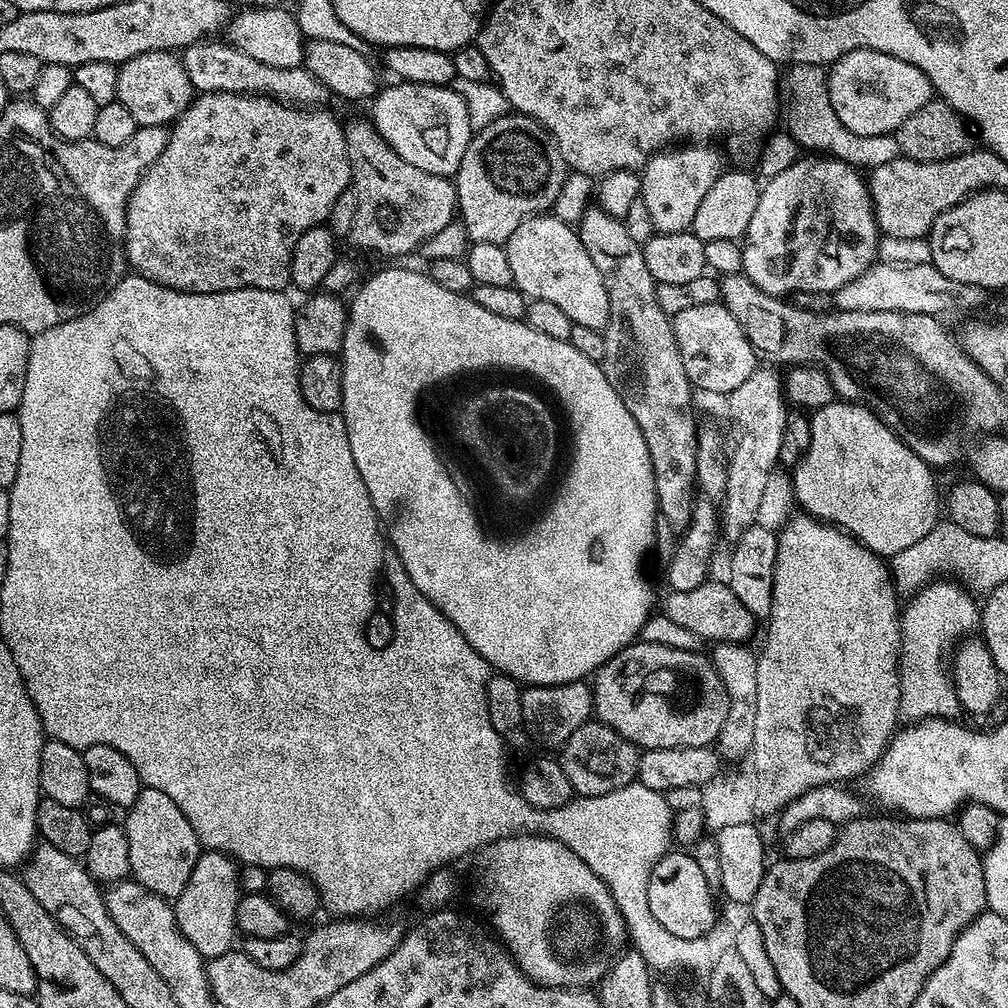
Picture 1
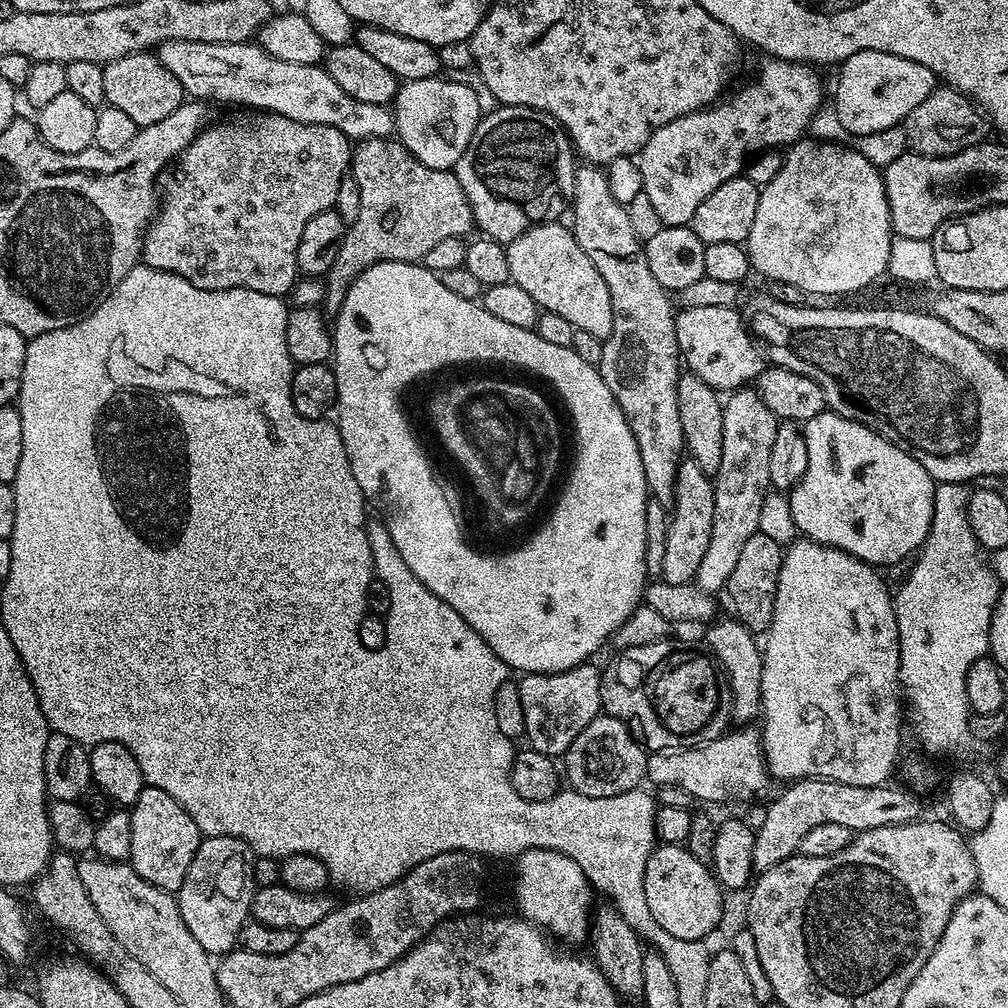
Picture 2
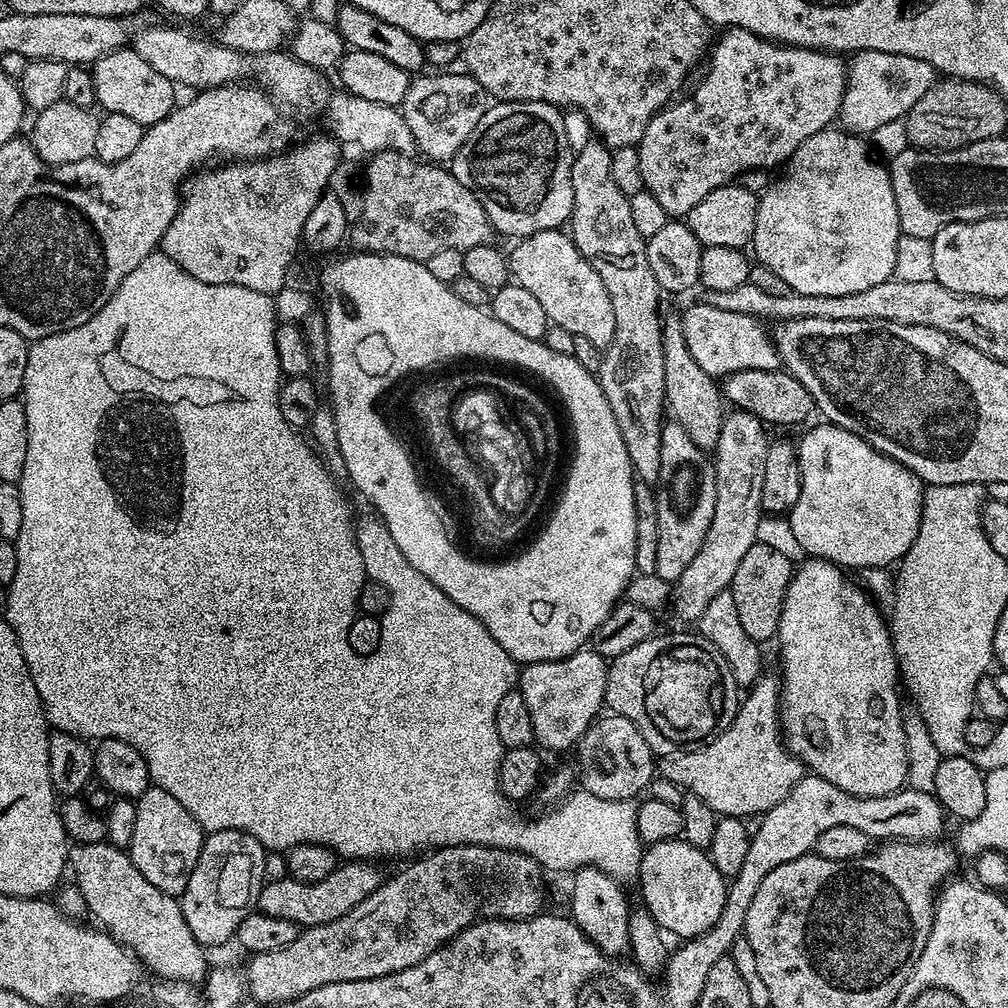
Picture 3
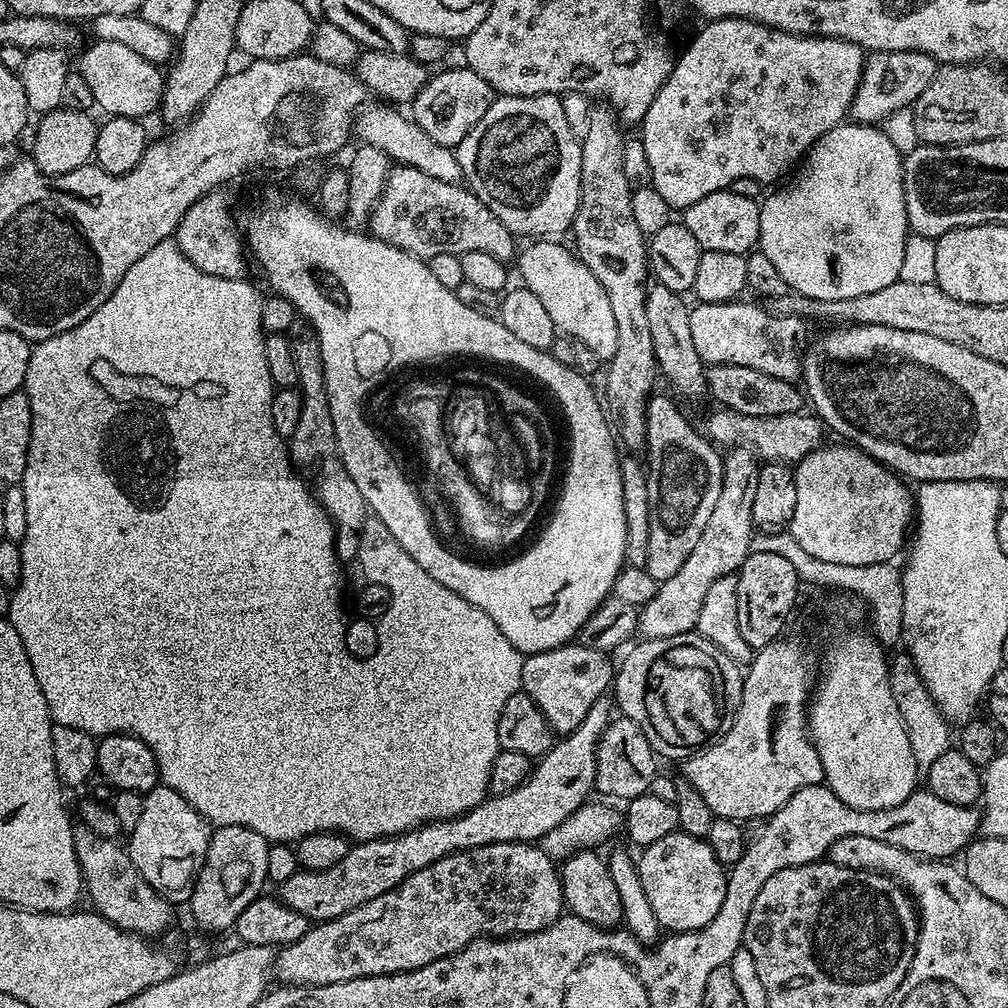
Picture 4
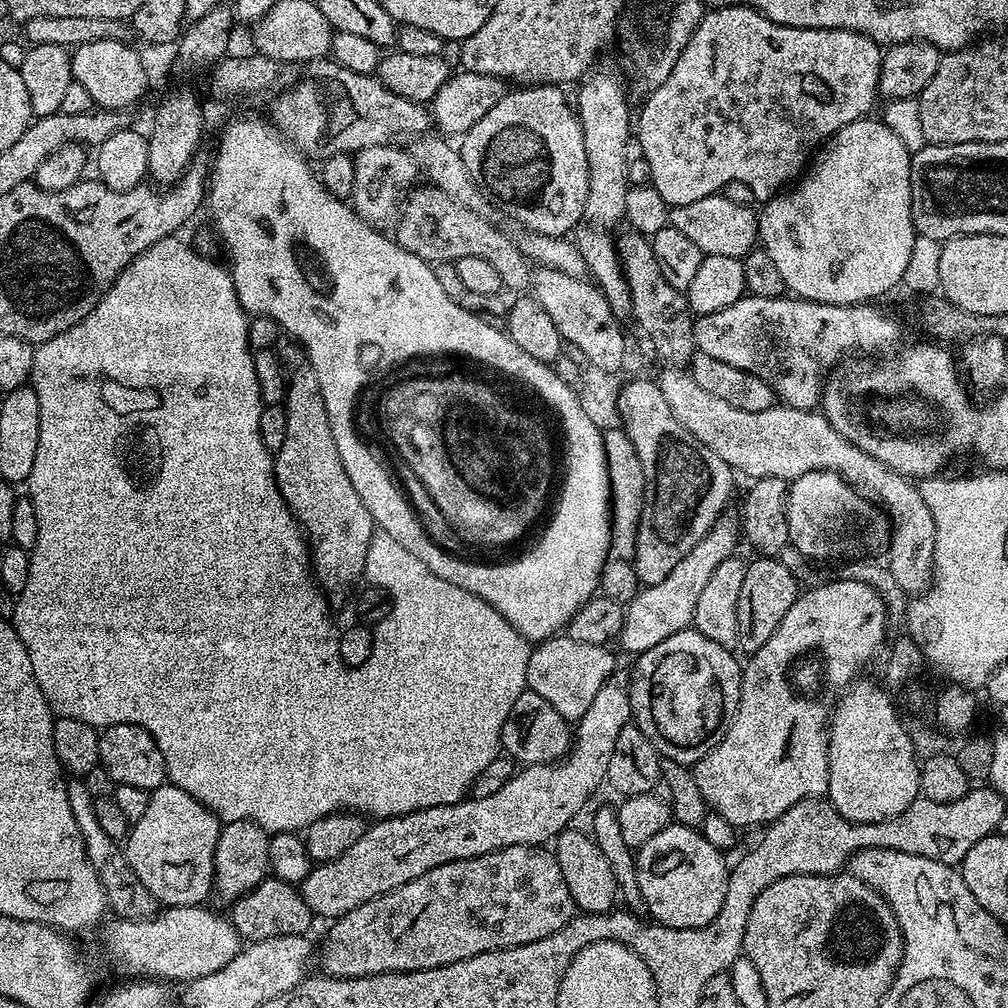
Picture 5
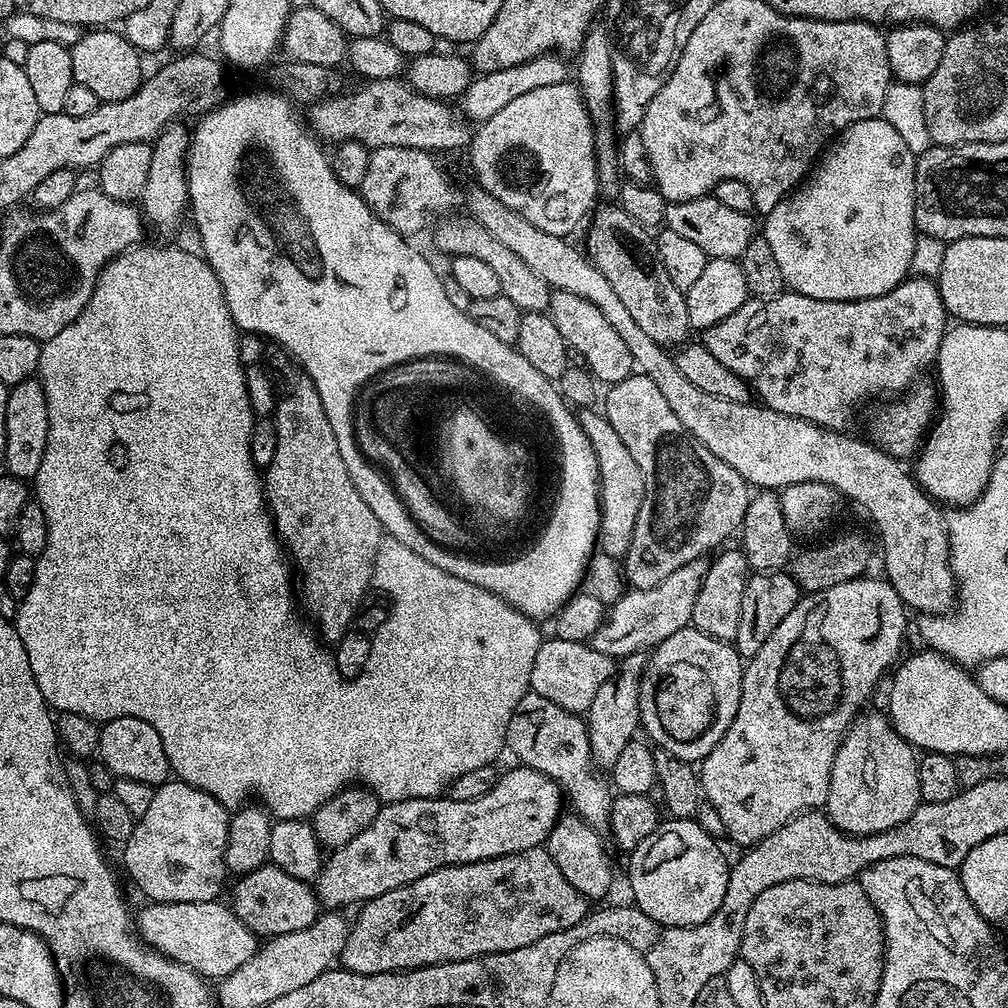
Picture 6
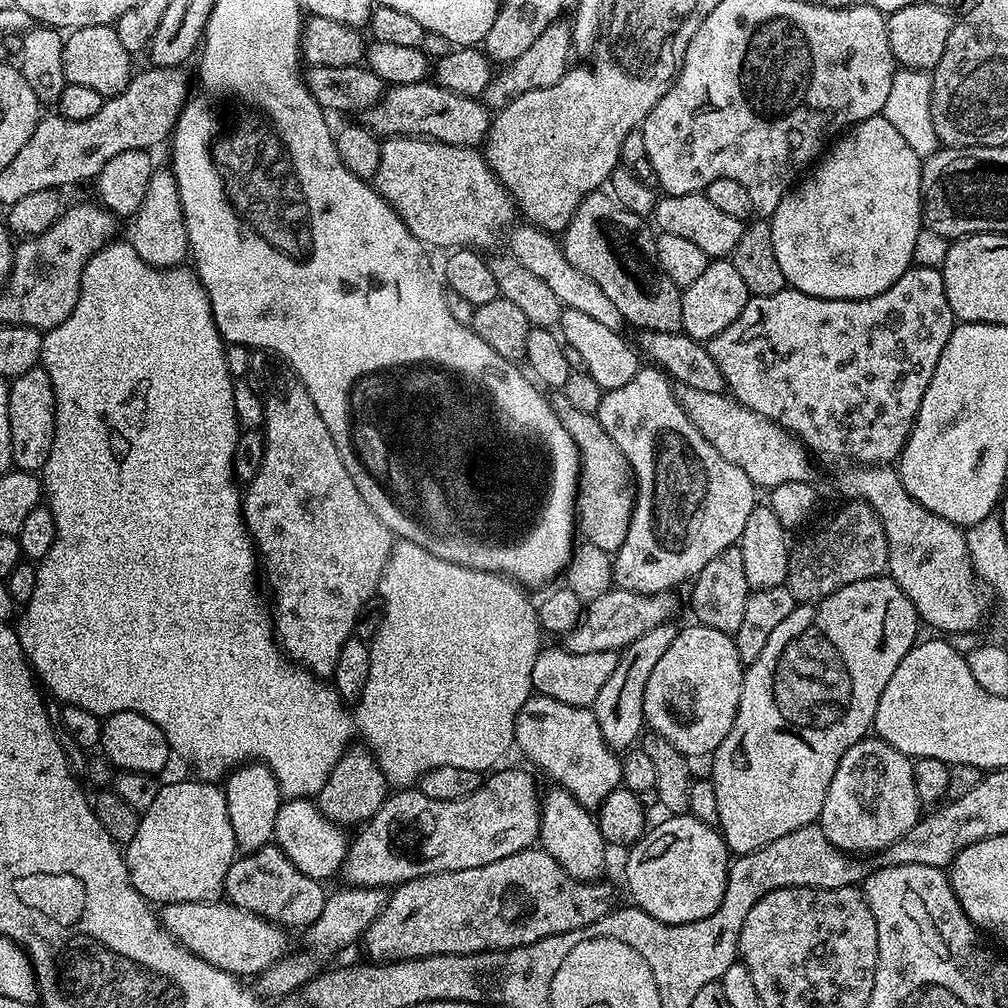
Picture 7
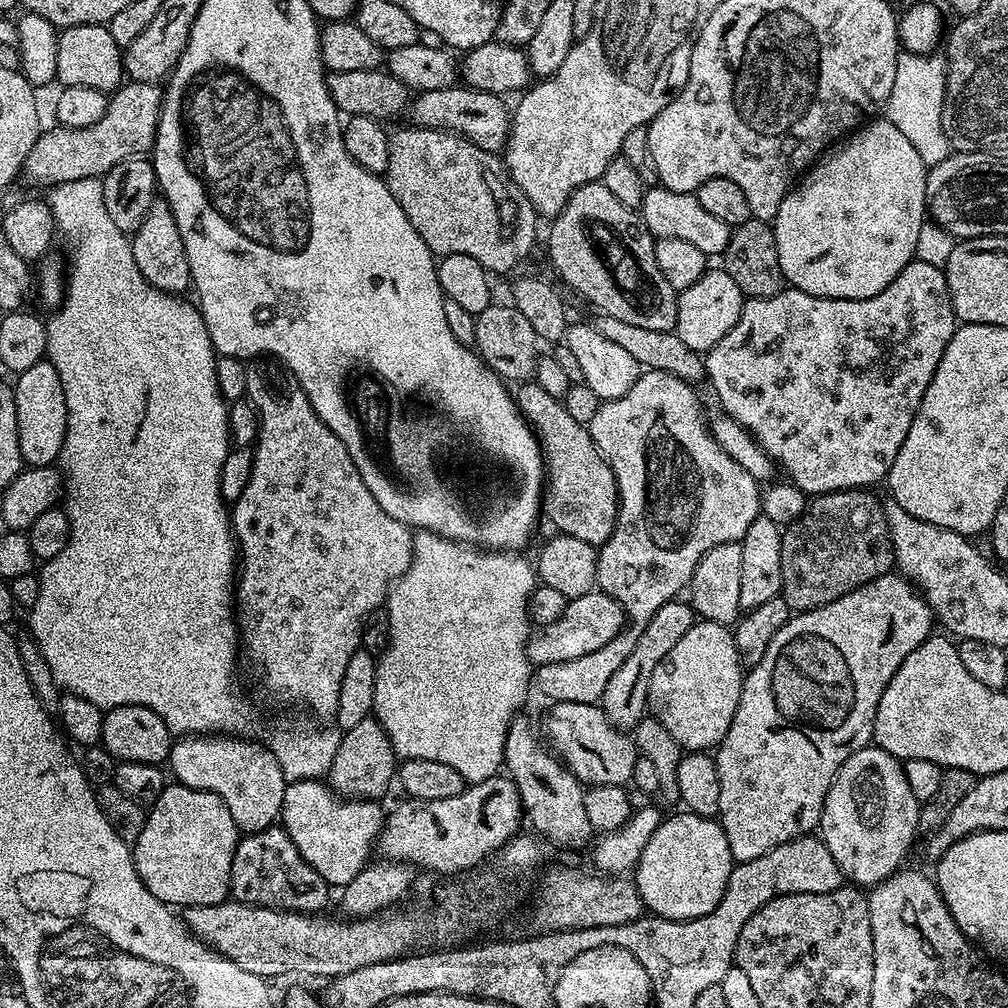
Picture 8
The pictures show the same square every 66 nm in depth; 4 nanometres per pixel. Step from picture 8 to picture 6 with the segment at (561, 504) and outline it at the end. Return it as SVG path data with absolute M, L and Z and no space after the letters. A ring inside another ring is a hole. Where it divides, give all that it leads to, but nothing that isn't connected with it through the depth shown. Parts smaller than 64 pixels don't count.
M582 408L576 412L576 421L594 446L600 475L600 529L596 531L599 551L610 558L623 561L630 550L634 538L634 522L638 522L638 510L642 510L642 498L646 494L646 482L638 462L630 455L630 450L618 438L618 430L599 411Z

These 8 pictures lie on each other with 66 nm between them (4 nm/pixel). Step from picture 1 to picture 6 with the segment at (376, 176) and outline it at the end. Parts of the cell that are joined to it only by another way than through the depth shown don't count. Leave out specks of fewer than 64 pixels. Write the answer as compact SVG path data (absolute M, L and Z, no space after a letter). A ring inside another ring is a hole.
M452 218L441 219L435 225L435 228L437 227L436 244L445 252L445 257L469 256L486 262L494 270L495 276L498 277L500 295L508 296L510 302L514 302L514 306L520 308L521 313L547 313L552 292L548 284L542 282L542 278L538 278L538 274L534 274L534 270L530 270L530 266L526 266L526 262L522 262L522 258L518 258L518 254L514 254L502 242L498 242L498 238L494 238L494 234L490 234L490 230L486 230L477 220L471 218L448 219Z

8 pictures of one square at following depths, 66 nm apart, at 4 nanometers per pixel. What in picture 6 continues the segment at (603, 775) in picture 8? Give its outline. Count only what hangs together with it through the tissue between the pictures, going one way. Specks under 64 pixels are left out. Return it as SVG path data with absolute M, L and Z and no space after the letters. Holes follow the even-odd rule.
M530 690L522 702L514 706L506 748L520 759L517 761L523 767L538 770L560 785L567 799L568 796L572 799L575 815L583 818L595 832L609 831L614 792L609 781L600 777L603 775L592 759L588 725L581 713L562 710L562 706L550 702L550 698L542 698L542 694Z

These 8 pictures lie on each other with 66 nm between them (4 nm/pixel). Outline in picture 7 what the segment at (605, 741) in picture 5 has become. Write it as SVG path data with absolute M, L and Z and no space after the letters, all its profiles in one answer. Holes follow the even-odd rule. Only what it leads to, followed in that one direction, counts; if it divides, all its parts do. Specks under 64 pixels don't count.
M669 622L654 626L654 630L648 630L634 642L630 642L628 647L619 653L620 661L618 666L614 666L614 674L606 678L606 683L602 685L602 690L598 690L598 698L594 698L591 710L598 718L602 726L602 734L606 742L614 750L628 750L641 739L646 728L644 719L644 699L646 698L646 682L650 682L650 673L654 666L658 666L662 654L666 654L666 649L670 642L674 642L678 631L677 625ZM508 768L505 772L496 770L491 773L492 776L483 781L479 790L474 794L470 794L466 798L458 798L454 802L442 802L438 798L426 798L426 794L422 794L418 790L396 790L389 795L384 801L383 806L378 810L378 814L374 814L374 818L369 820L367 824L359 829L360 832L349 843L348 853L344 859L342 869L343 883L354 888L382 888L391 889L397 884L405 884L411 880L420 880L424 876L430 874L438 874L439 872L453 872L454 870L474 870L474 866L490 866L490 862L498 862L498 858L510 858L510 854L518 854L522 850L533 847L537 843L540 834L540 802L541 793L536 793L536 780L528 772L523 772L520 768Z

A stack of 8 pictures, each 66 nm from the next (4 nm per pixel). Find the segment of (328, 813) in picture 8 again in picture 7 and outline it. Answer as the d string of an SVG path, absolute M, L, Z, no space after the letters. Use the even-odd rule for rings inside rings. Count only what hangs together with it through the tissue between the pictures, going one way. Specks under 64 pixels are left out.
M288 798L281 803L277 812L272 839L282 854L290 858L293 866L306 874L306 878L328 882L344 866L350 843L350 836L344 832L347 831L341 825L330 822L320 813L319 803L308 798Z

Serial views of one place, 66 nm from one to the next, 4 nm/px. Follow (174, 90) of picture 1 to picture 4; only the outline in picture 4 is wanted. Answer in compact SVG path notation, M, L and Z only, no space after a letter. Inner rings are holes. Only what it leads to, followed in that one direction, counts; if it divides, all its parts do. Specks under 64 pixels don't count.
M96 40L80 56L78 70L86 82L90 82L90 91L94 94L94 105L101 108L108 116L121 116L131 120L143 121L144 116L155 113L160 106L160 100L164 97L165 73L157 65L150 63L142 54L122 46L122 42L110 42L109 40Z

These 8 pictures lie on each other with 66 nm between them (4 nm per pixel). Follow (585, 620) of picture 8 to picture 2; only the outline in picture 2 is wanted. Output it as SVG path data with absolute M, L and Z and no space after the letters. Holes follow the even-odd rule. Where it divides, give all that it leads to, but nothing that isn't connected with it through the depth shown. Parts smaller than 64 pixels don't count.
M745 386L733 391L723 401L722 414L722 466L718 466L714 477L714 526L710 530L710 546L706 546L706 554L702 558L702 566L698 566L695 585L703 592L716 594L716 591L727 585L734 565L738 562L738 554L742 546L746 546L746 538L750 538L760 527L760 515L765 496L770 492L770 450L774 447L777 418L760 400L758 393Z

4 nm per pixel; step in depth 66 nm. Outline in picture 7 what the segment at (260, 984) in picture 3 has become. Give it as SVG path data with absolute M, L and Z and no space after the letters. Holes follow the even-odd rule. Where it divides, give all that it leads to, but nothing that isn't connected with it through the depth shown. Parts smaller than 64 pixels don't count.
M533 846L522 850L518 854L510 854L510 858L498 858L498 862L490 862L490 866L474 866L474 870L454 870L453 872L439 872L424 876L420 880L411 880L405 884L397 884L391 889L386 906L374 922L366 929L362 937L362 945L368 951L367 959L372 962L391 962L393 960L413 960L414 958L426 958L438 954L474 954L475 952L500 952L503 948L517 948L526 946L530 942L538 942L542 938L550 938L554 934L566 934L570 930L578 930L598 922L603 916L613 911L612 888L605 882L593 882L590 880L575 880L546 854L544 849Z

